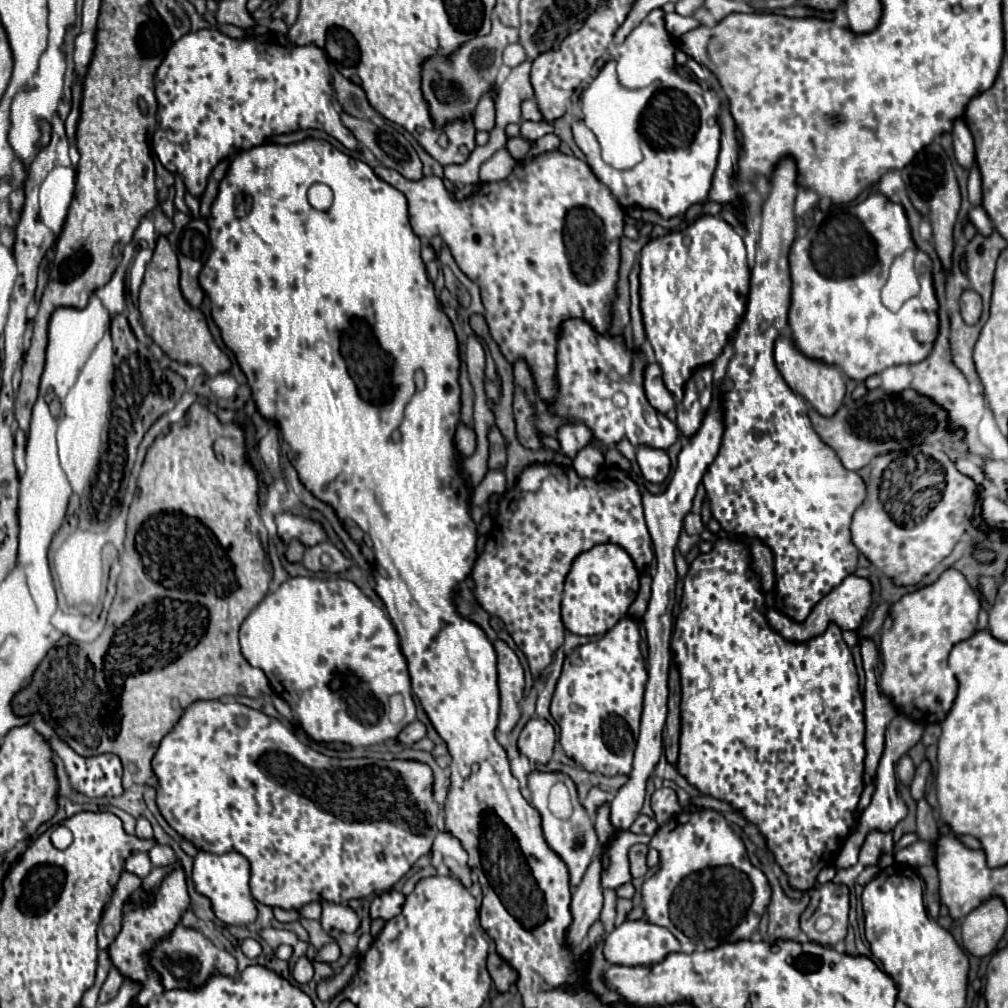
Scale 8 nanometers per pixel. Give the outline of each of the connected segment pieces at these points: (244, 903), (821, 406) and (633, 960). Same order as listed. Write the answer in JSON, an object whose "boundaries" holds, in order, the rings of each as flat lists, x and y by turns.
{"boundaries":[[[198,852,194,858,192,880,196,884,196,890,212,900,212,908,222,922,232,924,232,926,246,926,256,920,258,910,254,906,254,898,248,888,250,864,242,854,228,852,228,854,218,856,210,852]],[[778,338,776,340,774,358,776,358,776,366,778,366,780,374,784,376,786,384,792,388,792,392,804,396,822,416,832,416,840,408,840,404,844,400,844,394,846,394,846,386,844,386,844,378,842,378,842,374,836,366,824,364,820,360,804,356,794,346,794,342,788,340,788,338]],[[646,920,620,924,618,928,614,928,612,934,606,936,604,942,604,958,606,962,616,966,652,966,662,962,670,952,680,952,680,942,672,936,668,928,650,924]]]}

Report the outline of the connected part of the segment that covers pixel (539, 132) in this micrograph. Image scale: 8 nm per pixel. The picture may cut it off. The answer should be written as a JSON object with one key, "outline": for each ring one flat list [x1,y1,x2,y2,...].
{"outline":[[524,120,520,126,520,134,527,140,537,140,540,136,548,134,548,132,554,132,554,126,548,124,546,120,540,120,540,122]]}

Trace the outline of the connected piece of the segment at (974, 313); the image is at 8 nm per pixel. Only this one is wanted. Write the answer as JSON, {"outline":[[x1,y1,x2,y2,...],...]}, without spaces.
{"outline":[[964,290,960,296,960,314,966,324,976,324,982,314,982,298,974,290]]}

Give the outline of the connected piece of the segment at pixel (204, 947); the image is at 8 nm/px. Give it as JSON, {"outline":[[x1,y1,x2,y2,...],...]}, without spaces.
{"outline":[[178,924,176,930,172,932,172,936,162,940,154,948,154,952,150,952,150,964,162,976,162,984,166,990,176,990,176,988,196,990,196,988,202,988,206,984,206,980,214,974,238,978,238,968,236,968,238,964,232,954,228,954,226,950,212,944,202,932,186,928,182,924]]}

